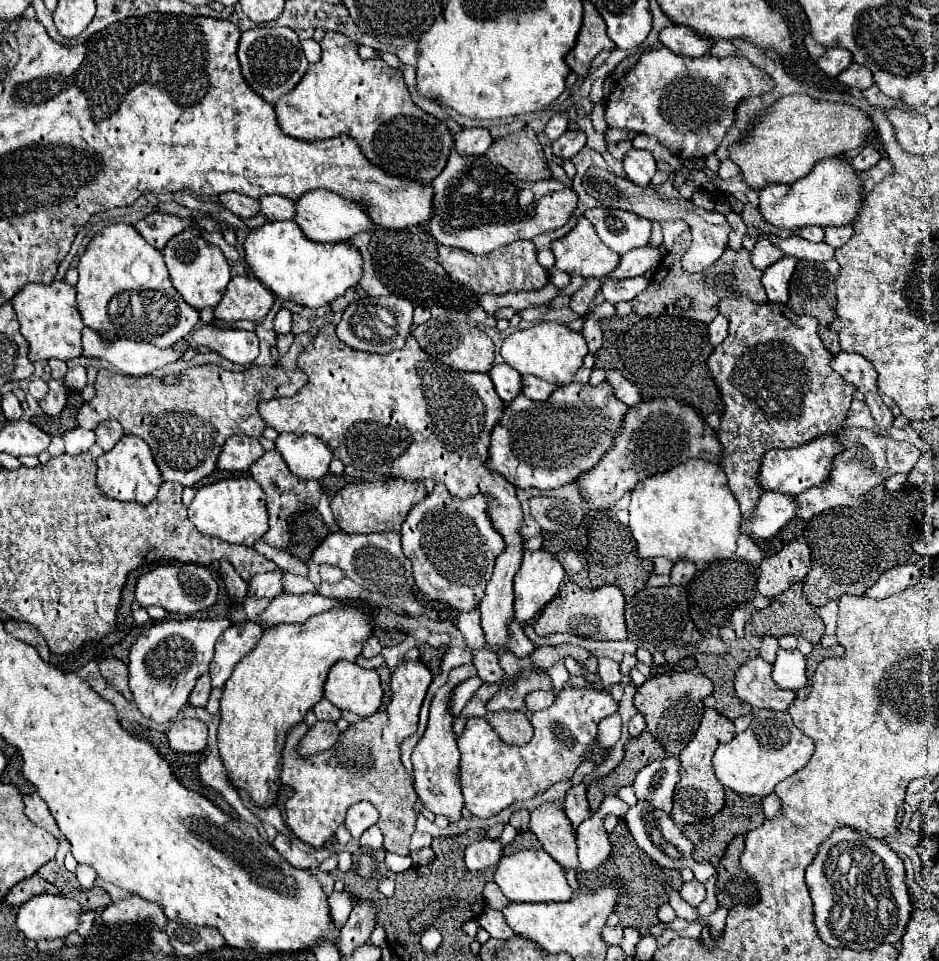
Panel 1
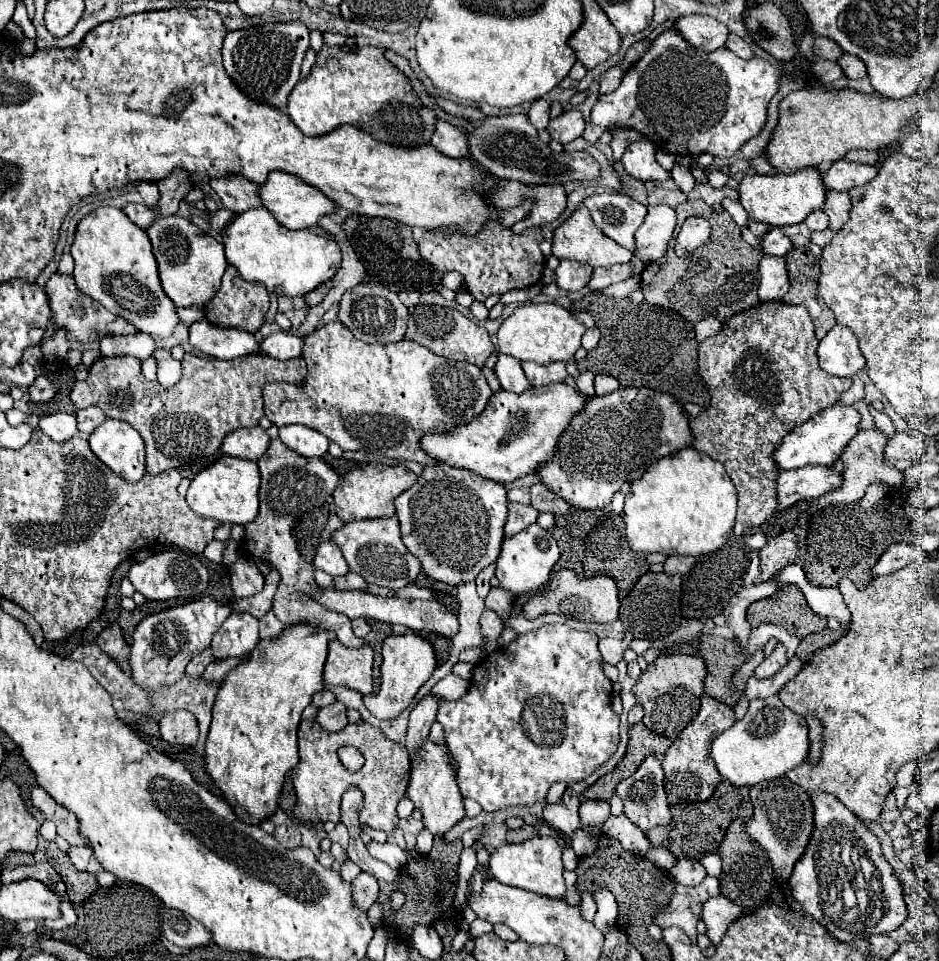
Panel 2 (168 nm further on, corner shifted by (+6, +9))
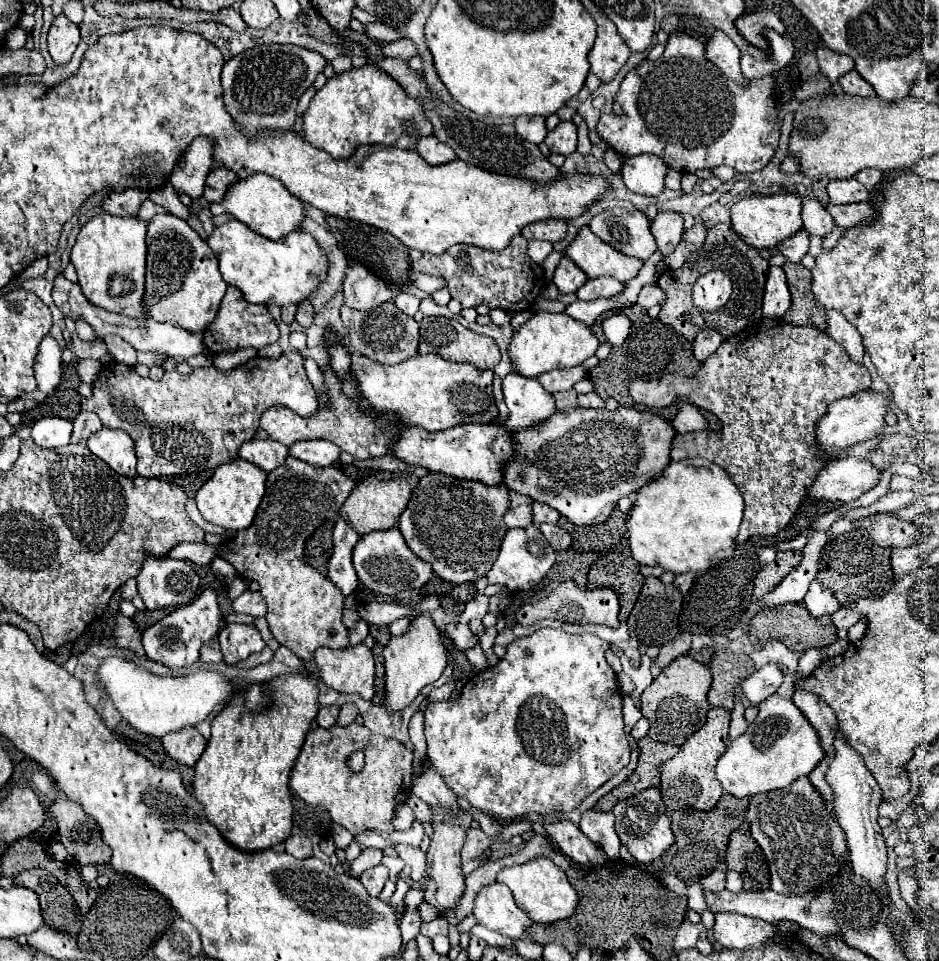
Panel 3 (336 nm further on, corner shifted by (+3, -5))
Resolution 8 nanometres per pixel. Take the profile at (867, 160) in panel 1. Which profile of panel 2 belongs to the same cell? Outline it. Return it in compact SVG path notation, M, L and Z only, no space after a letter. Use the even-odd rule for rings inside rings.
M853 150L853 152L849 152L849 154L845 156L845 160L857 162L857 164L875 166L877 160L879 160L879 156L877 156L877 152L873 152L873 150Z

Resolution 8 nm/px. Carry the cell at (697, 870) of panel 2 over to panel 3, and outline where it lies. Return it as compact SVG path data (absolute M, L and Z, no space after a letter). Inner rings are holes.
M714 870L702 880L702 890L708 892L720 892L724 890L724 870Z

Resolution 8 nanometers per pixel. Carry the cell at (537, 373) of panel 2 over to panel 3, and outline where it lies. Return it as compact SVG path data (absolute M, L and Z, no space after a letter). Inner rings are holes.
M574 366L574 368L566 368L566 370L552 370L552 372L540 374L536 380L546 388L546 392L556 394L556 392L562 392L562 390L570 390L584 376L586 376L584 368Z

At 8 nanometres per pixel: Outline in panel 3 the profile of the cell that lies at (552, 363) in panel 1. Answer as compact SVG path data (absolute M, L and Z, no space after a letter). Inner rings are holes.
M538 312L514 332L508 344L508 356L518 374L526 378L536 378L556 368L572 368L582 364L586 358L594 356L598 344L600 344L598 338L590 332L586 324L566 314Z

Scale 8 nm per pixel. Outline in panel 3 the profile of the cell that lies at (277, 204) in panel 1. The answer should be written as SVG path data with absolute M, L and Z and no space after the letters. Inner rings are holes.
M216 168L208 174L208 180L206 180L206 188L204 188L204 198L208 202L218 202L220 198L224 198L224 194L228 192L228 188L232 184L238 182L238 176L236 172L228 170L228 168Z

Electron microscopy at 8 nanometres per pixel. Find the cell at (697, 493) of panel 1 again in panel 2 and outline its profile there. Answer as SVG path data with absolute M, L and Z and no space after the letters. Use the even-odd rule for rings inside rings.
M681 448L677 452L673 452L671 456L665 456L661 458L659 462L655 462L653 466L649 466L649 470L641 476L641 480L635 480L631 484L631 492L627 494L625 498L625 524L627 524L627 544L633 552L659 552L659 554L665 554L665 556L675 556L675 554L685 554L685 556L703 556L703 554L711 554L725 546L731 530L733 530L733 524L735 524L735 512L737 512L737 490L731 482L731 478L727 476L723 464L719 460L713 460L709 458L707 454L703 452L697 452L693 448Z

